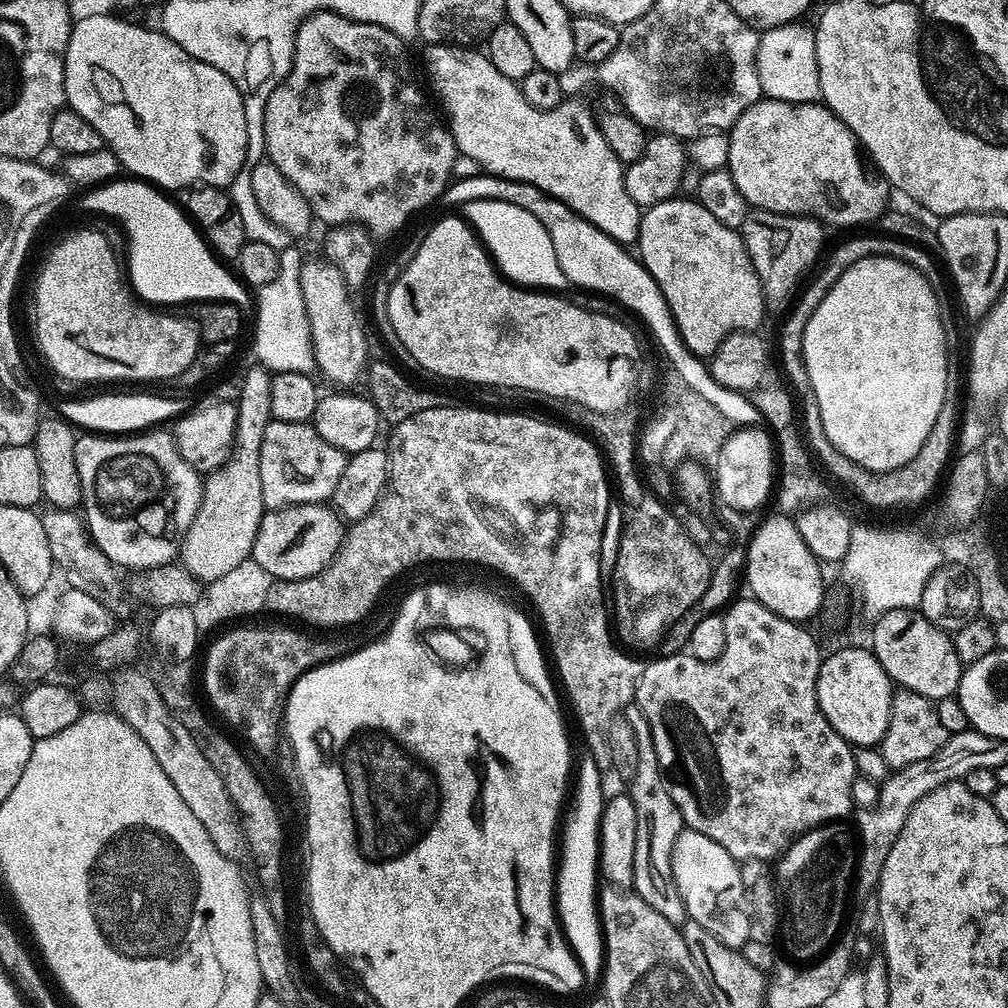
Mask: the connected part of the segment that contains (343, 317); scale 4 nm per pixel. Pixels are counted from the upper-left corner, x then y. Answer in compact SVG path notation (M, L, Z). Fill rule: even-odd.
M327 262L320 264L305 263L301 272L301 290L305 299L305 308L309 316L310 332L312 334L313 352L316 359L316 367L320 374L324 374L328 379L336 384L352 384L356 379L361 379L366 365L369 363L368 344L364 341L364 328L360 325L360 320L356 317L356 308L348 301L350 289L348 283L342 278L342 274L337 268Z

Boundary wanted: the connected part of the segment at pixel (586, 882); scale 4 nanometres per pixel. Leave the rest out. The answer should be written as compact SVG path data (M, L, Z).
M587 750L581 752L581 756L579 753L578 759L574 764L574 792L576 788L576 797L573 800L571 797L570 807L567 809L566 819L562 824L562 839L558 844L558 871L554 876L554 899L564 939L568 941L568 947L571 948L577 962L580 963L585 981L592 982L592 980L599 981L601 979L606 963L604 933L598 911L598 887L596 888L596 880L598 881L598 857L600 854L600 816L604 812L606 791L604 792L604 784L600 781L602 771L595 765L591 752Z

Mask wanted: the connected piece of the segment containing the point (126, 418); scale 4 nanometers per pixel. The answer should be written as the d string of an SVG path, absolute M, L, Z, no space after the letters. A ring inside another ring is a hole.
M110 392L84 400L68 400L61 404L59 415L82 430L96 434L127 435L157 427L160 422L178 418L191 409L192 402L186 398L170 398L158 394L140 392Z

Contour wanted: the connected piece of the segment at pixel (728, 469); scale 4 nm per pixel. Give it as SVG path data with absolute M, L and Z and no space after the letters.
M760 426L735 429L721 446L714 463L714 488L719 501L736 511L759 511L774 486L774 442L769 431Z

